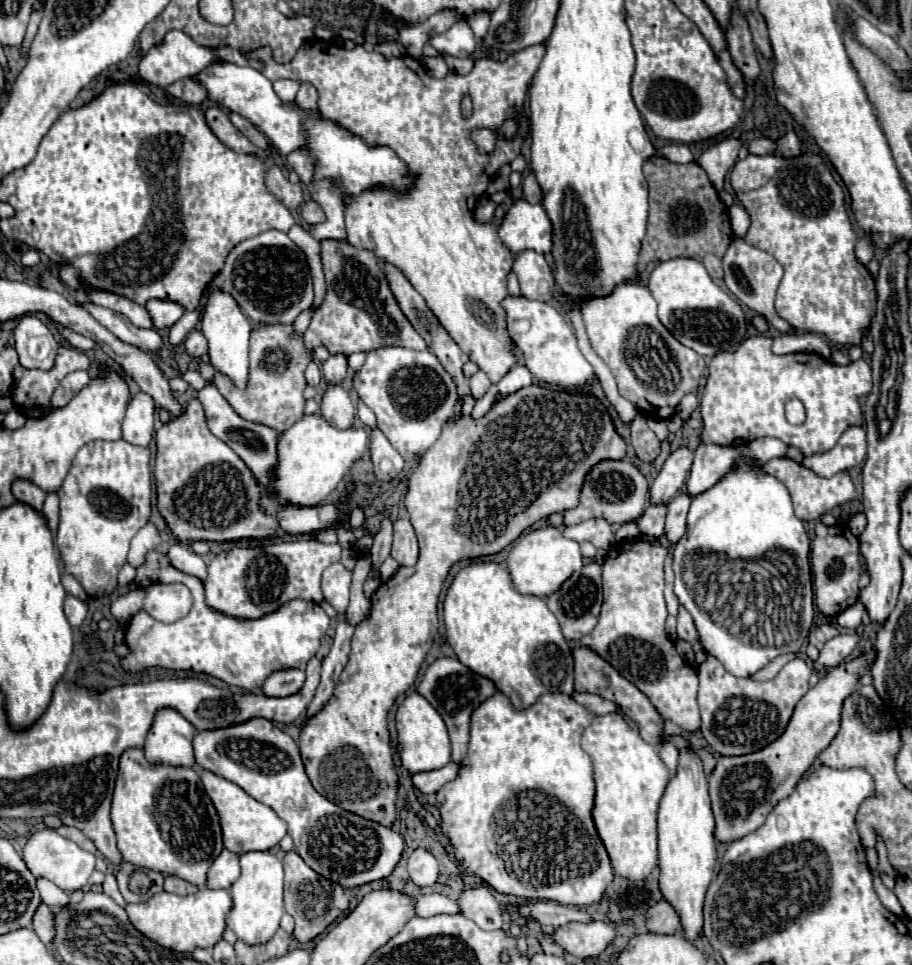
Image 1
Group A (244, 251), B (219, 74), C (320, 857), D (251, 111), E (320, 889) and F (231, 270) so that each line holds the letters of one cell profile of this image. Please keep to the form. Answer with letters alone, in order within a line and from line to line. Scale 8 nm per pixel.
A F
B D
C
E

